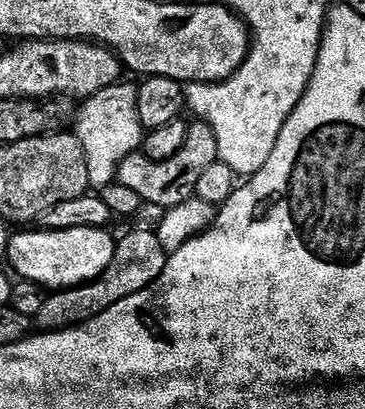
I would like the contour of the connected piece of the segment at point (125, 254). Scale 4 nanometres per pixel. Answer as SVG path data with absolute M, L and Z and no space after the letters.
M138 228L135 232L128 233L123 240L119 239L115 243L112 262L95 280L90 281L88 284L79 284L77 288L54 290L47 295L44 307L40 309L40 314L36 318L37 327L39 324L39 329L42 332L59 332L61 328L73 328L75 324L87 324L92 318L104 314L104 310L116 306L116 302L144 290L152 282L156 282L156 278L160 278L160 274L164 270L167 259L168 253L162 248L157 231L145 232L144 229Z

